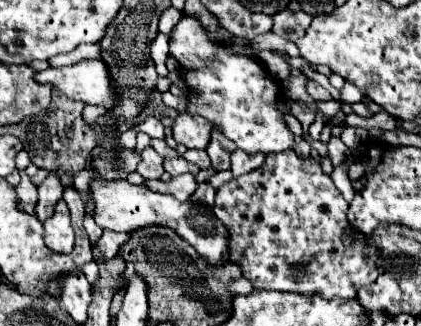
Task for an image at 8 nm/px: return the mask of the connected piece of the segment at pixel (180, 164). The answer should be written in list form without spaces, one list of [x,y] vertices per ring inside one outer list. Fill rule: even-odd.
[[[178,157],[178,159],[164,159],[164,169],[166,169],[172,177],[182,175],[182,173],[192,173],[192,175],[196,175],[196,173],[200,171],[198,167],[194,167],[194,163],[190,163],[190,161],[182,159],[182,157]]]

